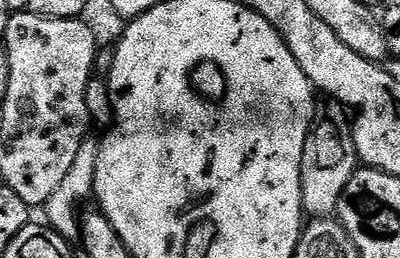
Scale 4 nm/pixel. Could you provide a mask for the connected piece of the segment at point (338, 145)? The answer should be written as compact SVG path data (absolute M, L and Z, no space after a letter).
M321 99L316 105L316 113L302 154L300 185L305 213L312 218L331 217L338 206L338 198L342 198L342 190L346 190L346 182L350 182L357 167L358 157L349 113L337 100Z

